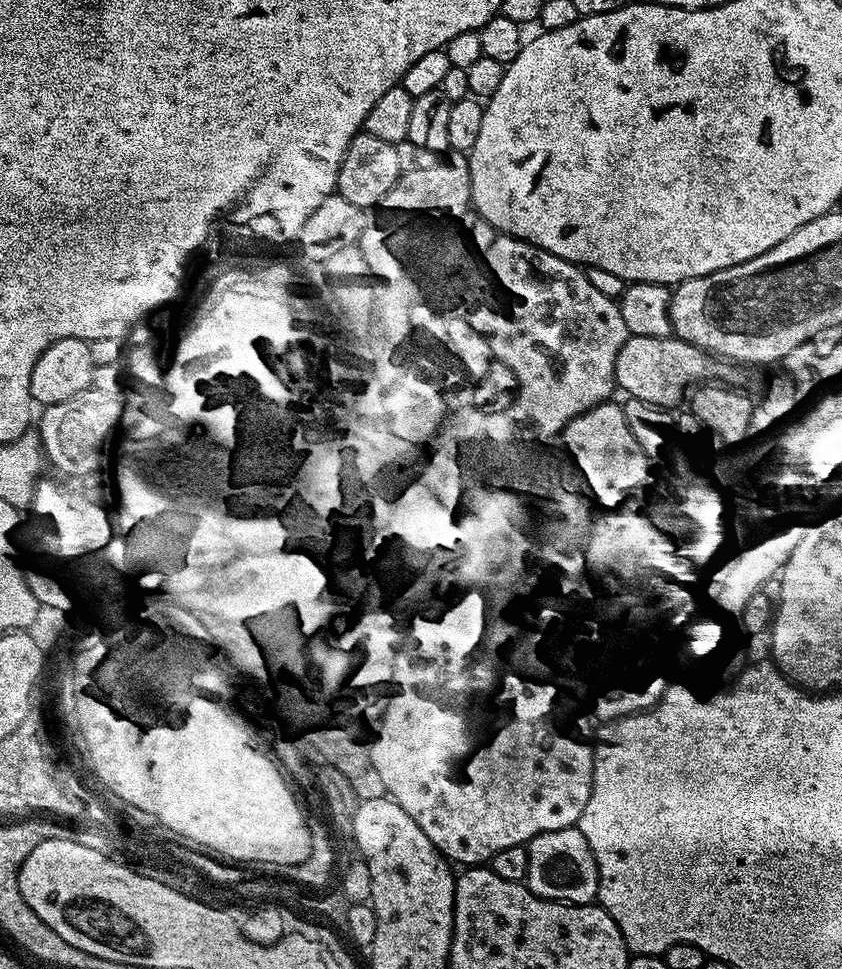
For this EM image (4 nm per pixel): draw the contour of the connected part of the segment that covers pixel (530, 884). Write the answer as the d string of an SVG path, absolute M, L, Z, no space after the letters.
M579 827L550 830L528 841L528 874L526 887L544 900L558 900L561 904L591 904L600 894L598 862L590 850L590 842Z

